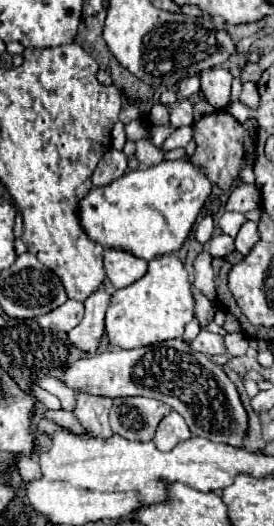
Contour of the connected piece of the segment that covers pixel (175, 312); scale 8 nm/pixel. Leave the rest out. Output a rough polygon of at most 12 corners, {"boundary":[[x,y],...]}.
{"boundary":[[165,254],[115,290],[105,334],[115,348],[183,336],[193,294]]}

